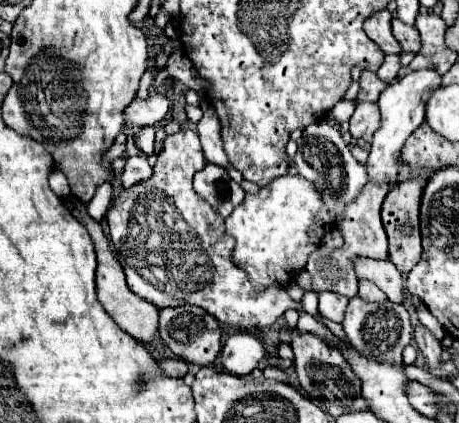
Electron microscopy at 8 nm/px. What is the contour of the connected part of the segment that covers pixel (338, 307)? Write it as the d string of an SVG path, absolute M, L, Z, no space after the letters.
M321 292L319 294L319 314L325 316L327 320L341 324L343 316L345 316L347 302L349 302L349 298L339 296L335 292Z

